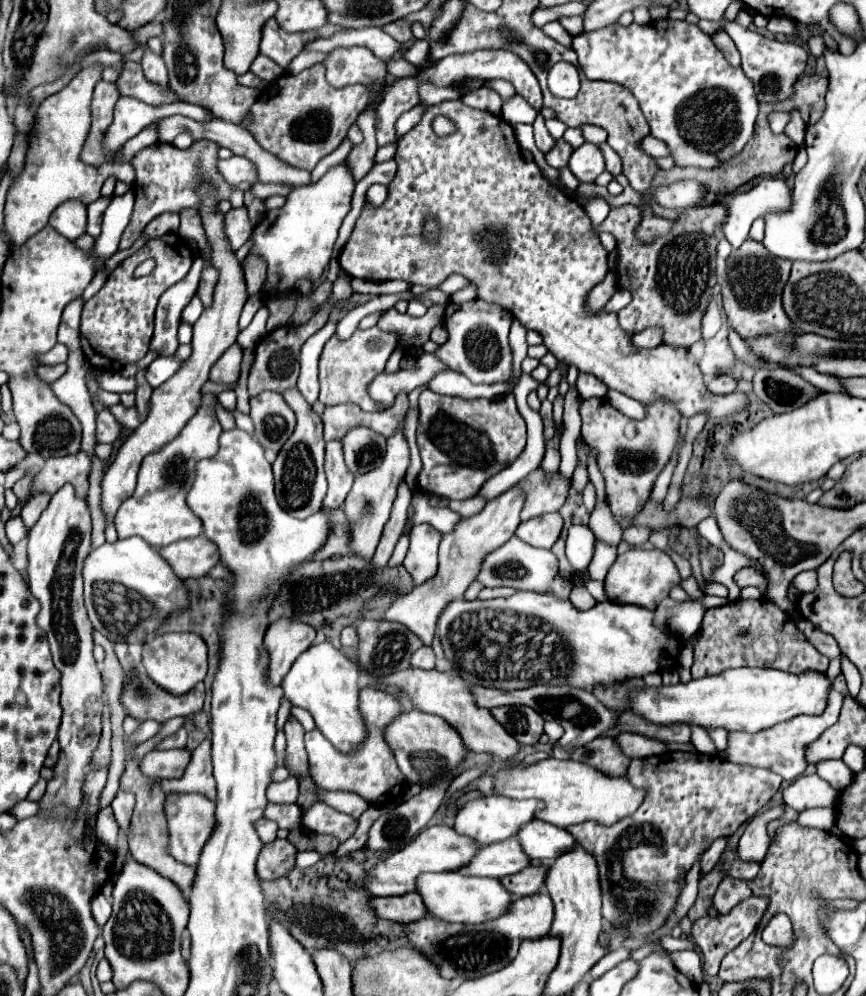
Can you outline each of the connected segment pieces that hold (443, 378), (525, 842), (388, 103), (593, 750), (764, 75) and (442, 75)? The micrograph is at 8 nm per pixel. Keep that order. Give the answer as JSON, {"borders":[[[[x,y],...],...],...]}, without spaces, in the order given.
{"borders":[[[[446,370],[446,372],[438,372],[434,376],[434,380],[430,380],[428,390],[442,394],[442,396],[458,396],[458,398],[466,398],[466,400],[476,400],[476,398],[500,398],[504,394],[508,394],[512,388],[510,384],[490,384],[490,386],[476,386],[472,384],[466,376],[454,372],[454,370]]],[[[532,820],[532,824],[520,828],[520,836],[516,838],[532,860],[542,862],[554,862],[576,846],[576,840],[568,830],[548,824],[544,820]]],[[[394,78],[394,82],[386,88],[382,102],[378,104],[378,122],[376,122],[376,138],[378,146],[394,144],[396,132],[394,122],[400,114],[420,104],[418,98],[418,80],[416,78]]],[[[600,736],[590,744],[576,748],[570,754],[570,758],[592,764],[608,776],[624,776],[630,764],[630,758],[620,750],[616,738],[610,738],[610,736]]],[[[724,22],[722,30],[734,40],[738,52],[742,54],[742,70],[754,82],[754,90],[760,102],[780,102],[792,96],[792,84],[804,72],[808,60],[808,52],[802,46],[792,42],[778,42],[736,22]]],[[[476,50],[476,52],[468,52],[468,54],[452,54],[452,56],[446,56],[444,60],[436,62],[432,68],[422,70],[420,78],[430,80],[436,86],[462,84],[470,78],[482,78],[482,80],[502,78],[502,80],[512,82],[516,92],[520,96],[524,96],[528,100],[528,104],[532,104],[536,110],[540,110],[540,104],[542,104],[542,92],[540,92],[540,84],[538,84],[536,76],[528,68],[528,64],[524,64],[524,60],[520,60],[520,56],[516,56],[514,52],[508,52],[508,50]]]]}

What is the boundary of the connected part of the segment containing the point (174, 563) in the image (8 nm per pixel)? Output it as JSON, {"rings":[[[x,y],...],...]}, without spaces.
{"rings":[[[204,534],[190,540],[178,540],[160,548],[158,552],[164,556],[164,560],[168,560],[174,574],[182,580],[202,578],[220,562],[216,544],[212,544]]]}

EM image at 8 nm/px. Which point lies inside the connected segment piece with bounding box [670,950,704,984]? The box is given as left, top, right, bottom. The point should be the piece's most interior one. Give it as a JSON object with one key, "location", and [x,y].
{"location":[688,961]}

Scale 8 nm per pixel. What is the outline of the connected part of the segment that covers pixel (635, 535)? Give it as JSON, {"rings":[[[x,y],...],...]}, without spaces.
{"rings":[[[628,526],[622,530],[622,540],[628,542],[630,546],[642,546],[648,542],[650,530],[648,528],[640,528],[640,526]]]}

